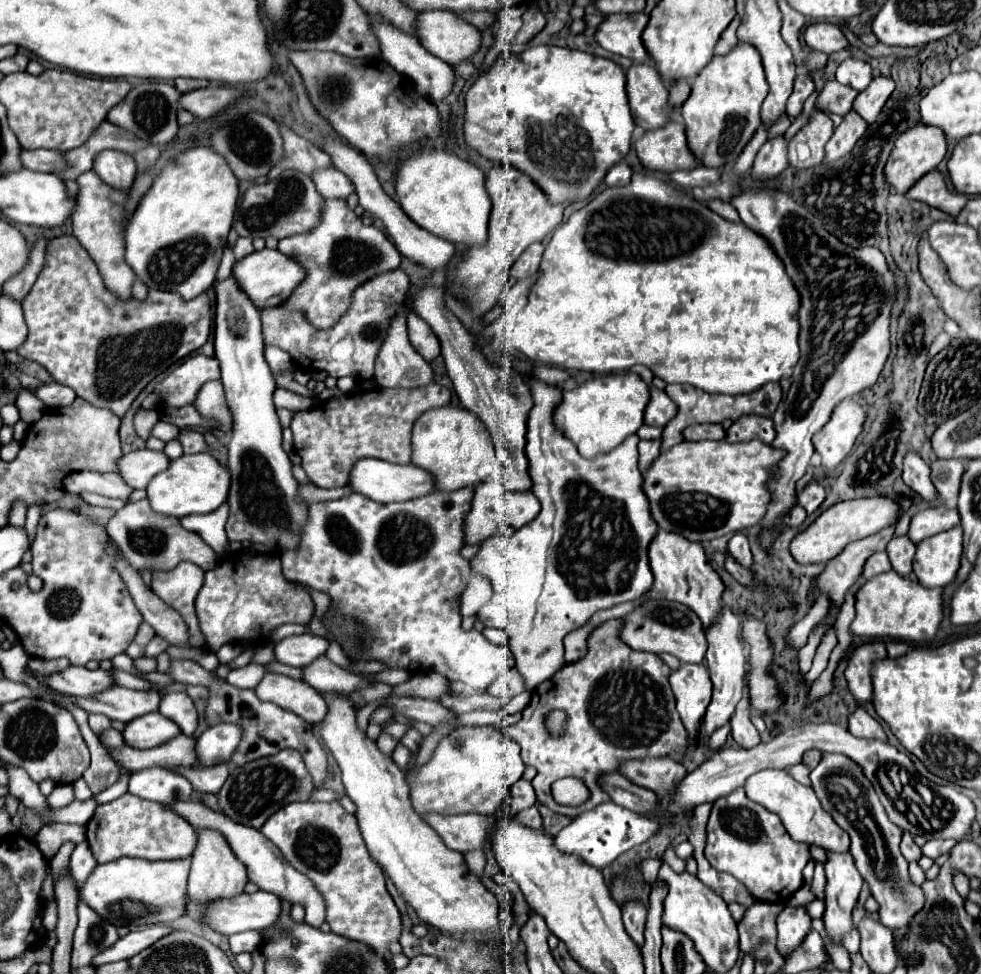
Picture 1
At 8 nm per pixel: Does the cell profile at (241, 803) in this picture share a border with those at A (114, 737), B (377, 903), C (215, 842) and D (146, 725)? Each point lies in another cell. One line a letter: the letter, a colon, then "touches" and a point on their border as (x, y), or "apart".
A: apart
B: touches (283, 807)
C: apart
D: apart

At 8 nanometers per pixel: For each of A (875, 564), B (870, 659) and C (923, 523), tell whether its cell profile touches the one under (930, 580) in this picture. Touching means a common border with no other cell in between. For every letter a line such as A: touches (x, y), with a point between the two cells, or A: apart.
A: apart
B: apart
C: touches (937, 533)

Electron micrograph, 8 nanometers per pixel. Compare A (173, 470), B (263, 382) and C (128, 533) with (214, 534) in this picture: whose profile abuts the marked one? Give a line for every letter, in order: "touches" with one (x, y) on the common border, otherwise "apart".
A: touches (204, 513)
B: touches (227, 520)
C: touches (199, 537)

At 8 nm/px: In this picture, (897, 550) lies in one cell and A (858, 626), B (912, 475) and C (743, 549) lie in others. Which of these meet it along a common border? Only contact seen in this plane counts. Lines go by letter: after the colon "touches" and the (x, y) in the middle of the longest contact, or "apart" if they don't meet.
A: touches (899, 574)
B: apart
C: apart

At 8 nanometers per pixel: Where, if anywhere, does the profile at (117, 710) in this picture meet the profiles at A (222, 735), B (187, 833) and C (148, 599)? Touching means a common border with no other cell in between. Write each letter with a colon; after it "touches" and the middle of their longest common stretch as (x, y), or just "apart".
A: apart
B: apart
C: apart

